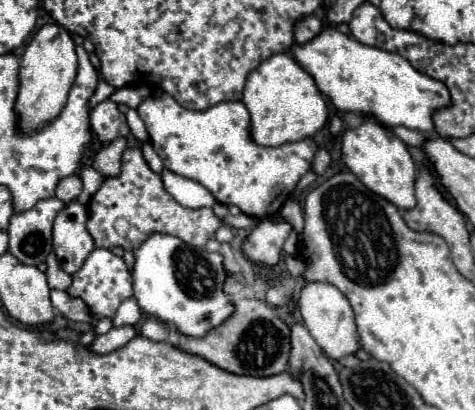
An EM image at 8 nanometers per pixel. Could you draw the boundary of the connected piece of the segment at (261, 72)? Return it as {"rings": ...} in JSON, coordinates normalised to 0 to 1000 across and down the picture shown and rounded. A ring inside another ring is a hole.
{"rings":[[[606,129],[573,134],[522,183],[509,251],[526,276],[526,334],[539,354],[556,359],[657,334],[691,295],[691,261],[661,193]]]}

